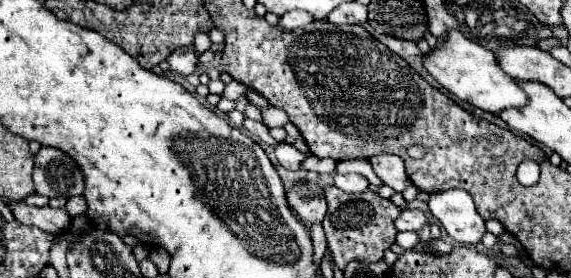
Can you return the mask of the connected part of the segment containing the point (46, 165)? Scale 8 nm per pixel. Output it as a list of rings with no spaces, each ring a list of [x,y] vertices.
[[[41,147],[35,155],[33,183],[39,195],[45,197],[75,197],[83,195],[83,175],[77,163],[63,151]]]

